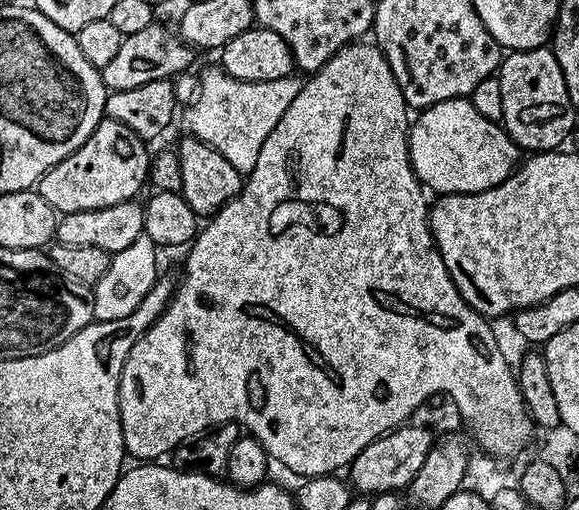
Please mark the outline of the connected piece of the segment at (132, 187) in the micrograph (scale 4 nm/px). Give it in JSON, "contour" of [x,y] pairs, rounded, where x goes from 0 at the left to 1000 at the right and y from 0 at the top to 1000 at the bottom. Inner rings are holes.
{"contour":[[[178,229],[152,269],[152,276],[145,276],[145,284],[138,284],[138,292],[131,292],[117,308],[111,308],[111,316],[104,316],[90,331],[83,331],[83,339],[76,339],[76,347],[66,351],[62,361],[66,382],[76,386],[76,394],[83,394],[83,402],[90,402],[95,414],[107,422],[133,414],[164,414],[180,410],[187,402],[223,398],[237,384],[231,380],[244,371],[245,357],[254,357],[259,339],[263,304],[259,296],[252,298],[252,288],[256,288],[254,275],[228,261],[228,253],[221,253],[221,245]]]}

